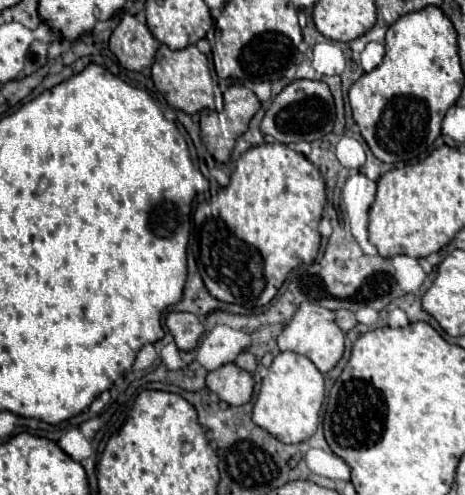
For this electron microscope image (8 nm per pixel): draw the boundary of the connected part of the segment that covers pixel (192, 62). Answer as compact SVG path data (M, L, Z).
M161 45L153 63L153 83L173 109L181 109L189 115L201 109L221 112L224 108L223 93L212 79L209 61L195 45L189 45L181 51L171 51L167 45Z

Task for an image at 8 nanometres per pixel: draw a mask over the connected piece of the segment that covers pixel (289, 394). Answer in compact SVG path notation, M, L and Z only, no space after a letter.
M279 353L263 377L259 397L253 407L253 421L275 435L281 443L301 443L309 439L319 423L319 411L325 399L321 371L299 353Z

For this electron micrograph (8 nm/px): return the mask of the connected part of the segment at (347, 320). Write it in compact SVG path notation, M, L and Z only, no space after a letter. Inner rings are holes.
M339 309L339 311L335 311L335 315L337 315L337 325L339 325L345 333L357 325L355 313L351 313L351 311L347 311L347 309Z

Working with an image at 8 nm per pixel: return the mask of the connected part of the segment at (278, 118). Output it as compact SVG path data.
M297 79L289 83L271 103L267 109L263 121L261 121L261 133L273 135L279 143L297 143L297 141L315 141L325 137L333 131L335 123L335 103L333 95L323 81L309 81L309 79Z

